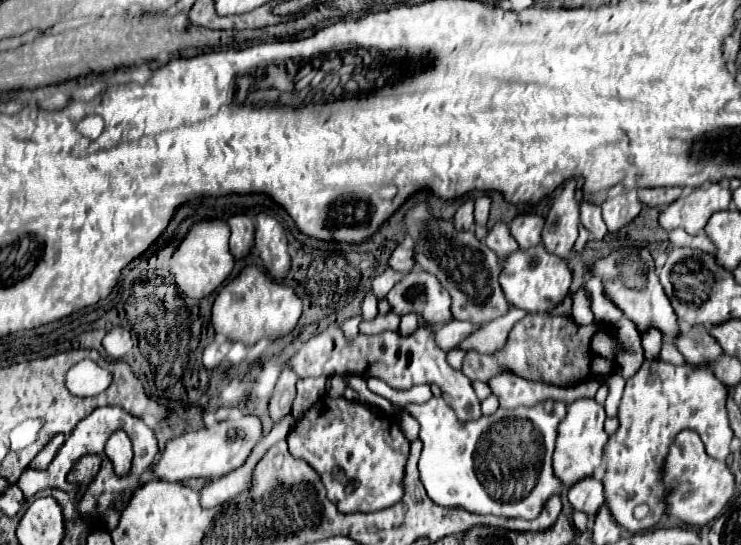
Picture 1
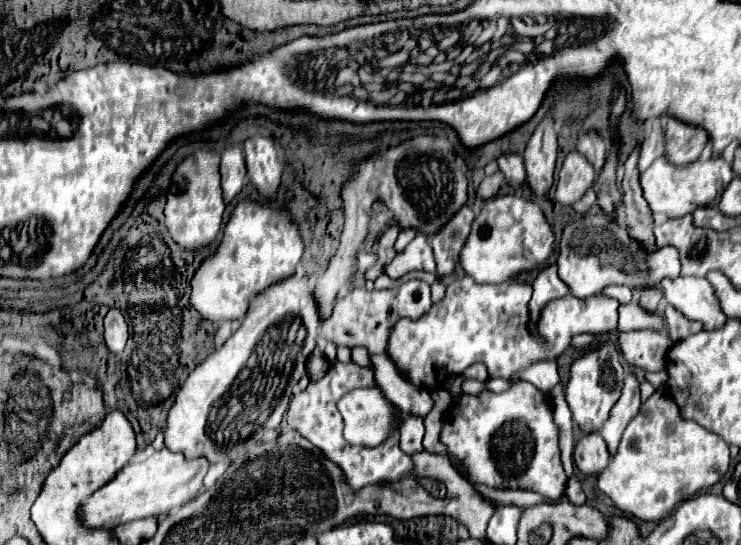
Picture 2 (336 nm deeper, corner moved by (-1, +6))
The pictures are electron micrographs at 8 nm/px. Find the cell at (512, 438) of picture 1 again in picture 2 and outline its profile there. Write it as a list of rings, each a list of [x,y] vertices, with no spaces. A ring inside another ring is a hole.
[[[517,382],[509,390],[497,394],[489,390],[477,396],[463,394],[443,414],[441,442],[449,448],[449,454],[457,456],[461,464],[467,466],[471,482],[487,484],[491,488],[501,488],[501,490],[509,490],[509,488],[533,490],[553,500],[559,500],[565,492],[567,474],[559,458],[559,428],[553,422],[553,406],[549,396],[537,390],[529,382]]]

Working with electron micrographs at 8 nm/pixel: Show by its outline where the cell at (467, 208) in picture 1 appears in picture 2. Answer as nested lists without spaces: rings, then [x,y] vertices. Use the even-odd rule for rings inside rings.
[[[497,170],[493,176],[487,176],[487,178],[479,184],[479,188],[477,188],[477,198],[481,198],[481,200],[493,198],[493,196],[501,190],[503,180],[505,180],[505,176],[503,176],[501,170]]]

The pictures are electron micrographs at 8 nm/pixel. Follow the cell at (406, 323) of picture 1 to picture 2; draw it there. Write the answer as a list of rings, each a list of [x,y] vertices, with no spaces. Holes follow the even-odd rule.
[[[465,204],[439,232],[435,232],[431,236],[431,248],[435,252],[439,276],[453,272],[453,268],[457,264],[457,254],[459,254],[461,246],[465,244],[465,238],[469,236],[473,218],[475,218],[473,210]]]

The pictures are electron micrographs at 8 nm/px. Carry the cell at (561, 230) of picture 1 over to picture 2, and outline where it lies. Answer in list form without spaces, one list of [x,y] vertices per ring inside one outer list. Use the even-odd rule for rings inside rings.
[[[577,150],[569,152],[559,172],[557,200],[561,204],[577,202],[587,192],[587,188],[591,188],[593,180],[595,180],[593,164],[581,152]]]

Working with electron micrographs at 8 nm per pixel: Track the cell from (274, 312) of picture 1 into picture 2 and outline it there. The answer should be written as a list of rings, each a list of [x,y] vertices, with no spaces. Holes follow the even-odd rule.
[[[243,198],[233,208],[219,246],[195,270],[189,302],[205,320],[243,320],[253,294],[295,274],[301,256],[303,240],[299,226],[287,208],[271,208],[269,202]]]

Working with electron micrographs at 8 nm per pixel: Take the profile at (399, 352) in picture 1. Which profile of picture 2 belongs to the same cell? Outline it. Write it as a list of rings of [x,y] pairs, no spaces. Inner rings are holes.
[[[409,280],[399,288],[387,288],[387,290],[353,288],[345,298],[341,298],[335,304],[331,316],[323,322],[319,334],[333,340],[337,346],[339,344],[345,344],[349,348],[365,346],[371,354],[387,354],[385,342],[389,340],[389,330],[393,322],[397,322],[401,316],[419,318],[429,310],[431,304],[433,304],[431,290],[429,284],[423,280]]]

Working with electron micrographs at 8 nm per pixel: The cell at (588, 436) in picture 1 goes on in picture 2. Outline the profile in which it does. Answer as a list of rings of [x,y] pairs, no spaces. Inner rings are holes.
[[[607,338],[593,346],[591,350],[585,350],[581,356],[577,356],[569,368],[569,382],[565,388],[565,398],[571,408],[573,420],[579,424],[583,434],[591,434],[601,430],[605,418],[609,418],[609,410],[617,402],[621,394],[621,386],[625,380],[625,362],[623,354],[617,346],[617,338]]]

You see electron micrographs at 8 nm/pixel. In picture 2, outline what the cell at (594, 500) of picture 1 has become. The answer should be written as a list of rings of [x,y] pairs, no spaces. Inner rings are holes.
[[[595,432],[595,434],[585,434],[585,436],[575,444],[573,460],[575,460],[575,466],[577,466],[583,474],[599,474],[599,470],[603,470],[605,464],[609,464],[607,444],[605,444],[605,440],[601,438],[601,434],[599,434],[599,432]]]

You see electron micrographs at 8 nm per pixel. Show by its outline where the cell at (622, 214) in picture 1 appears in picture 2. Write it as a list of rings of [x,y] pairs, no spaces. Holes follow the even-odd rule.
[[[661,116],[653,120],[653,130],[647,134],[647,138],[641,144],[641,162],[639,170],[645,172],[655,158],[659,158],[665,152],[665,136],[663,136],[663,120]]]

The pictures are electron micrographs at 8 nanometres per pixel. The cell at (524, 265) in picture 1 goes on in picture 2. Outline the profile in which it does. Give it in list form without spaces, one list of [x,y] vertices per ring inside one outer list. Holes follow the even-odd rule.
[[[515,194],[495,196],[483,202],[473,220],[469,238],[459,252],[459,264],[479,284],[501,284],[509,276],[531,268],[543,268],[553,252],[555,236],[539,204]]]

